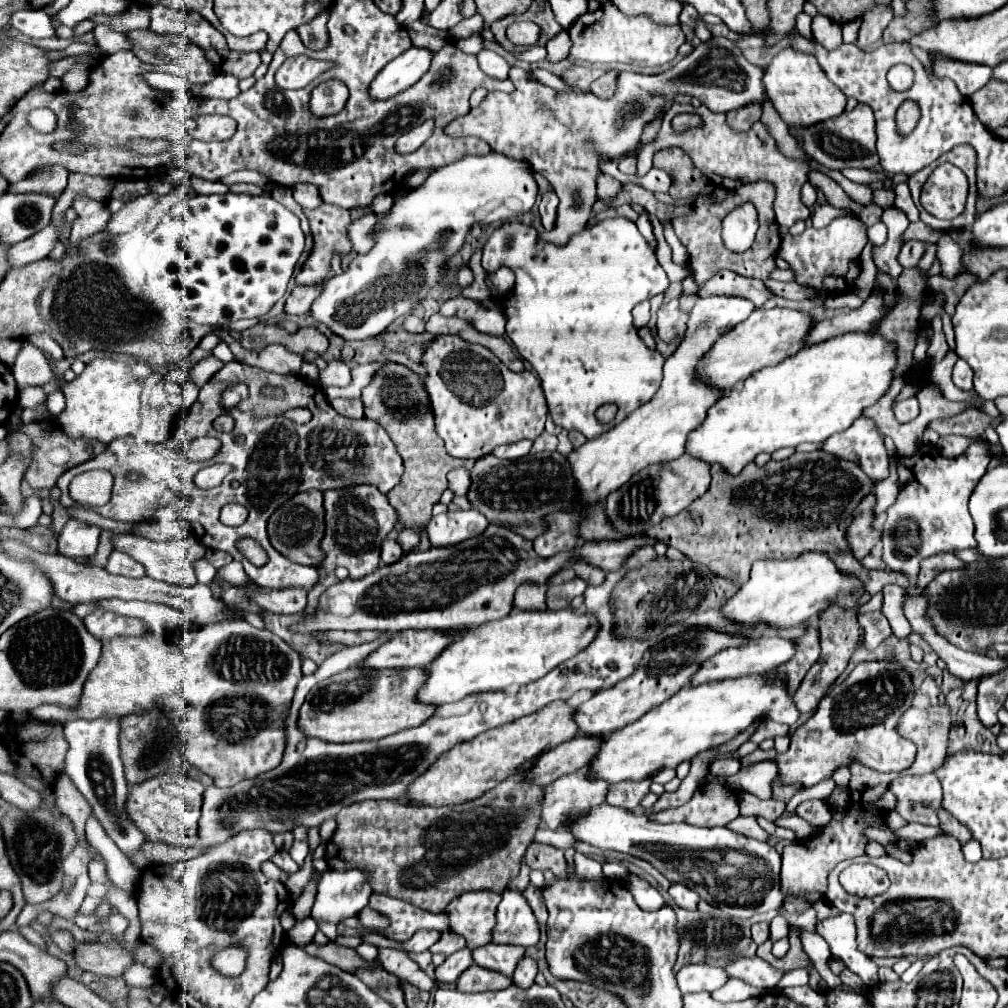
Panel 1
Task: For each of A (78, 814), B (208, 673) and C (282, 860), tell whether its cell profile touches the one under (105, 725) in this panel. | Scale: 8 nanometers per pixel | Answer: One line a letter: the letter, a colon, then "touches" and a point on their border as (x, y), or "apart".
A: touches (79, 791)
B: touches (103, 717)
C: apart

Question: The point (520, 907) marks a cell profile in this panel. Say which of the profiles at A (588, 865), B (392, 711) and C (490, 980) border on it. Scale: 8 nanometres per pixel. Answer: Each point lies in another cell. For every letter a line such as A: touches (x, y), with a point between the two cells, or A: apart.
A: apart
B: apart
C: apart

